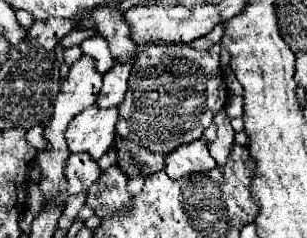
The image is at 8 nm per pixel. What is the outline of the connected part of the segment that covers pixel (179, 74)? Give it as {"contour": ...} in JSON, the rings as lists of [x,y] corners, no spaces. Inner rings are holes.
{"contour":[[[214,44],[210,50],[196,50],[188,46],[148,46],[146,50],[140,50],[132,64],[126,98],[118,106],[120,118],[116,122],[116,134],[160,154],[170,154],[180,144],[198,140],[212,124],[214,114],[228,102],[228,90],[224,88],[220,70],[220,48],[220,44]]]}

